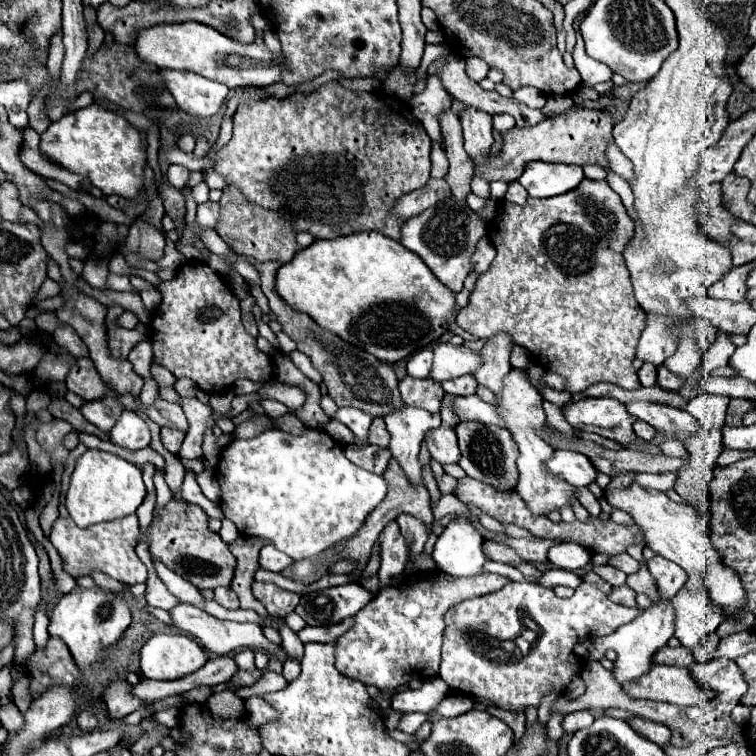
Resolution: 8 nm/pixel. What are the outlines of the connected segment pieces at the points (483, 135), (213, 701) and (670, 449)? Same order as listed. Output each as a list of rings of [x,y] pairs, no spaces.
[[[464,107],[460,113],[460,123],[464,129],[464,149],[470,157],[482,157],[486,149],[492,147],[492,117],[476,107]]]
[[[234,691],[214,693],[214,695],[210,695],[206,705],[214,719],[240,719],[246,713],[244,701],[238,699]]]
[[[666,439],[664,443],[660,443],[660,451],[670,457],[684,457],[686,455],[686,447],[678,439]]]

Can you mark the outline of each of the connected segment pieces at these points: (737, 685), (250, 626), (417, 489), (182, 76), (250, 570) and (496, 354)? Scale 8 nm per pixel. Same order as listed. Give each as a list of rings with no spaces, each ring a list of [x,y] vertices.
[[[724,657],[722,659],[712,659],[712,661],[704,663],[704,665],[702,663],[694,663],[690,667],[690,675],[692,675],[692,679],[696,683],[702,683],[704,687],[708,687],[710,691],[716,693],[716,697],[710,699],[702,707],[702,711],[704,711],[704,715],[708,719],[708,725],[710,725],[710,735],[712,737],[718,737],[718,741],[710,741],[708,743],[708,749],[710,747],[720,747],[724,743],[736,743],[738,737],[740,737],[740,729],[736,729],[736,725],[732,723],[730,711],[738,705],[740,697],[746,693],[746,681],[744,681],[742,671],[738,669],[738,665],[732,659],[724,659]]]
[[[180,603],[176,605],[172,611],[170,611],[170,617],[174,621],[174,625],[182,631],[188,631],[192,633],[202,645],[206,651],[214,653],[214,655],[228,655],[240,647],[246,647],[246,649],[262,649],[266,651],[270,657],[276,657],[276,659],[294,659],[294,661],[300,661],[296,655],[290,655],[282,649],[282,645],[276,645],[272,641],[268,641],[262,633],[262,627],[258,623],[234,623],[234,621],[220,621],[212,615],[208,615],[206,611],[194,607],[194,605],[186,605],[186,603]]]
[[[396,459],[390,461],[388,469],[384,471],[384,477],[386,477],[386,481],[388,481],[388,495],[386,495],[386,499],[366,517],[362,529],[358,529],[358,533],[354,535],[354,541],[350,541],[350,549],[346,549],[346,559],[350,559],[350,557],[362,557],[362,561],[366,561],[366,557],[370,555],[370,549],[372,549],[372,545],[374,545],[374,541],[376,541],[376,537],[382,533],[382,529],[386,527],[386,523],[392,521],[392,519],[396,519],[400,513],[410,513],[410,515],[414,515],[414,517],[418,517],[418,519],[422,519],[422,521],[426,521],[426,525],[433,524],[434,517],[432,507],[430,507],[430,495],[428,495],[428,489],[426,489],[424,483],[412,483],[412,481],[406,477],[404,469],[398,465]]]
[[[162,69],[162,77],[180,109],[190,115],[210,117],[222,109],[224,101],[230,95],[230,89],[226,85],[206,79],[198,73]]]
[[[238,537],[234,543],[230,543],[230,551],[232,555],[238,559],[238,567],[234,573],[234,583],[232,589],[240,599],[240,608],[254,609],[260,617],[270,617],[268,611],[264,609],[264,605],[255,597],[252,597],[252,581],[254,581],[254,573],[258,571],[258,553],[260,549],[270,543],[266,539],[260,537]]]
[[[500,333],[500,337],[490,339],[488,345],[480,351],[484,357],[484,365],[474,373],[476,381],[486,385],[492,393],[500,393],[504,389],[504,377],[510,373],[512,365],[508,361],[510,349],[512,349],[510,337]]]

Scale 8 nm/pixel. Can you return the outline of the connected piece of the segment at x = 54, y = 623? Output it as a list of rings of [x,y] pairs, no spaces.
[[[78,587],[72,593],[64,595],[60,603],[54,607],[48,633],[58,635],[68,645],[78,667],[92,669],[92,665],[102,657],[102,651],[114,645],[118,637],[122,637],[130,621],[132,621],[130,605],[124,601],[124,597],[102,587],[94,587],[94,589]]]

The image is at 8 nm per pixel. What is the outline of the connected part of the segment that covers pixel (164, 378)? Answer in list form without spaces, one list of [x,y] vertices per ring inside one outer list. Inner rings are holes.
[[[152,363],[152,377],[158,381],[158,385],[162,387],[162,385],[174,385],[174,381],[176,381],[176,377],[168,371],[168,369],[164,369],[162,365],[156,365],[156,363]]]

